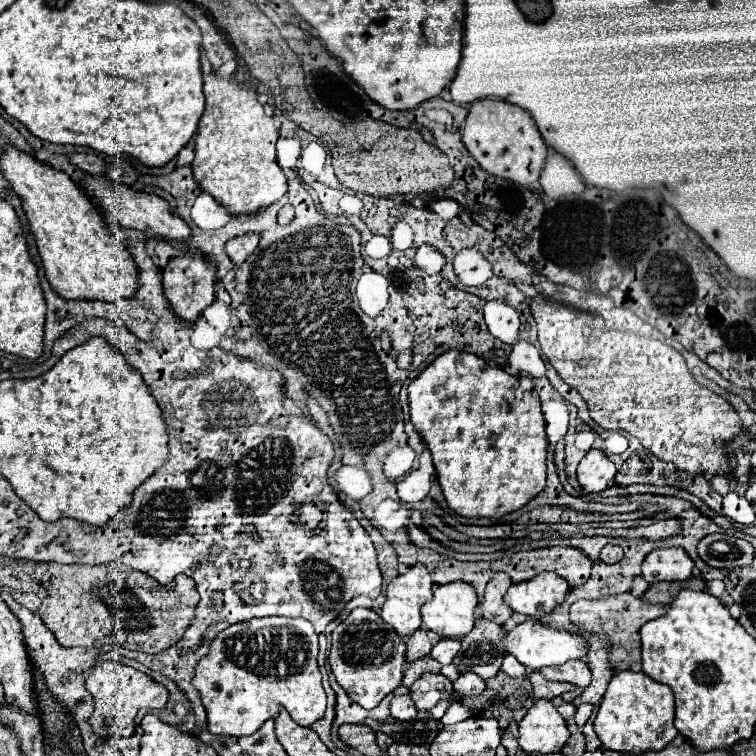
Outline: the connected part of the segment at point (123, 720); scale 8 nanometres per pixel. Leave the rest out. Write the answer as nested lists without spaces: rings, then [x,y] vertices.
[[[105,660],[101,664],[95,664],[85,672],[85,688],[93,696],[95,712],[89,718],[89,724],[93,726],[93,732],[101,738],[109,736],[131,736],[135,730],[135,716],[141,708],[163,708],[167,704],[167,688],[163,684],[157,684],[147,674],[113,662]]]

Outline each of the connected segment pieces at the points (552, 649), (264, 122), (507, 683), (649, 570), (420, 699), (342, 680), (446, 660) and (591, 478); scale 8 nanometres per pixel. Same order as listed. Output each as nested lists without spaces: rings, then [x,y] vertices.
[[[529,618],[523,624],[517,624],[507,634],[503,644],[505,644],[505,650],[509,654],[513,654],[529,670],[539,670],[539,668],[545,668],[545,666],[565,664],[571,658],[585,658],[587,652],[589,652],[589,644],[581,634],[573,634],[569,630],[549,628],[541,620],[535,620],[535,618]]]
[[[203,74],[203,92],[205,92],[205,112],[199,120],[197,138],[195,138],[195,160],[193,174],[201,190],[209,192],[219,204],[223,204],[231,214],[251,214],[259,208],[277,202],[287,192],[287,178],[277,164],[275,144],[279,130],[275,120],[265,112],[263,104],[257,102],[257,92],[237,82],[233,76],[223,78],[217,74]]]
[[[499,672],[487,680],[483,694],[465,696],[461,704],[467,706],[473,716],[499,720],[499,728],[505,730],[509,722],[523,720],[525,712],[533,706],[533,692],[527,676],[511,678]]]
[[[657,548],[643,560],[643,578],[649,584],[663,580],[689,580],[693,560],[683,548]]]
[[[423,674],[409,688],[409,696],[415,702],[417,710],[431,710],[441,698],[453,692],[451,680],[441,674]]]
[[[355,608],[347,620],[333,630],[329,664],[339,686],[353,702],[363,708],[375,708],[383,696],[399,686],[403,678],[405,640],[387,622],[383,622],[375,610]]]
[[[443,638],[443,640],[439,640],[439,642],[433,646],[431,658],[435,658],[435,660],[441,662],[441,664],[451,664],[459,650],[461,650],[461,642],[459,642],[459,640]]]
[[[589,450],[577,468],[577,480],[585,492],[601,492],[613,486],[615,474],[615,464],[603,450]]]

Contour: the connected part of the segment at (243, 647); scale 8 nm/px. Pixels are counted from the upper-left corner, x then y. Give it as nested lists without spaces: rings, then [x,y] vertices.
[[[251,618],[225,628],[209,646],[209,654],[197,664],[193,686],[201,692],[207,710],[209,732],[227,736],[251,736],[265,720],[285,708],[301,726],[311,726],[325,714],[325,690],[321,686],[321,672],[317,666],[317,634],[305,618]]]

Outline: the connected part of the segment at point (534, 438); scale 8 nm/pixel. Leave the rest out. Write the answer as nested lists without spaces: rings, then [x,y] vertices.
[[[449,350],[437,356],[415,380],[411,380],[407,392],[411,422],[433,456],[437,480],[449,508],[459,516],[501,518],[525,506],[545,488],[545,458],[549,444],[541,402],[533,392],[519,388],[517,376],[501,368],[491,368],[475,354]]]

